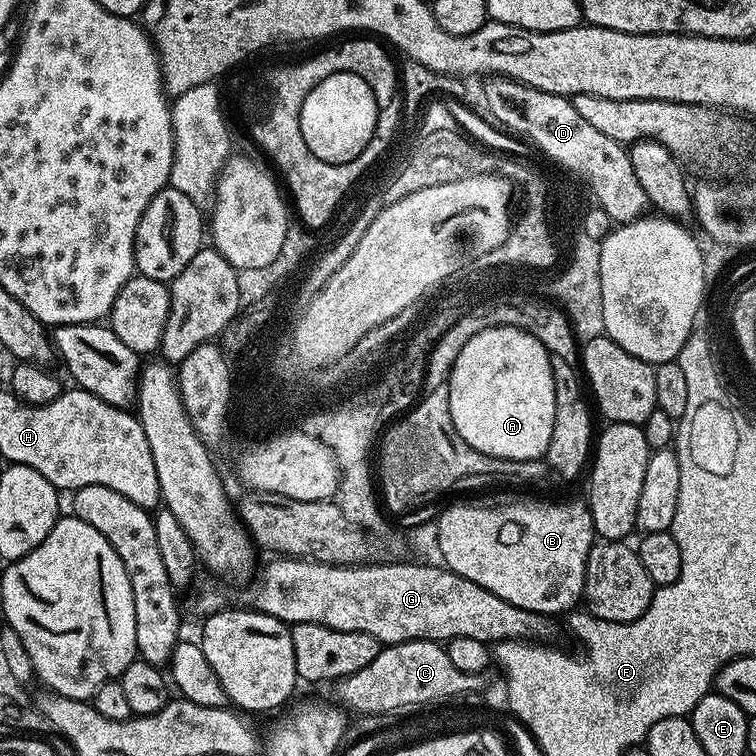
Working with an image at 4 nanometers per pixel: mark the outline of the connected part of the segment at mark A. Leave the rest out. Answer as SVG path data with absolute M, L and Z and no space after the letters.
M500 324L497 328L485 326L465 342L458 354L458 358L454 362L452 373L449 374L446 385L446 406L450 410L450 418L454 422L454 430L458 430L458 434L462 436L469 446L474 450L478 450L480 455L527 462L534 462L536 459L539 461L545 455L547 446L550 444L551 431L554 430L555 424L556 387L552 377L552 357L548 355L546 346L542 346L542 342L538 342L538 338L534 333L529 332L527 327L511 328L508 324Z

